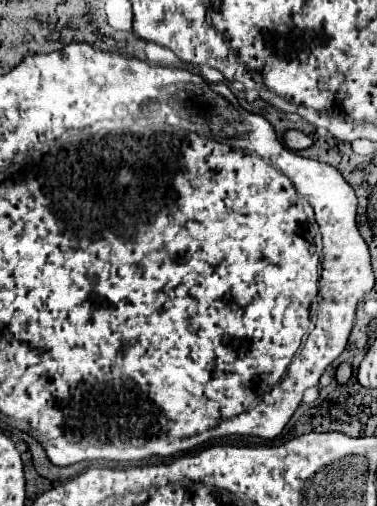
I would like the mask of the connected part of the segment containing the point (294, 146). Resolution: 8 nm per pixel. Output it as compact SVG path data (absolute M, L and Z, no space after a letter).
M287 130L283 134L283 142L291 150L303 150L303 148L309 148L313 140L307 134L303 134L301 130Z

